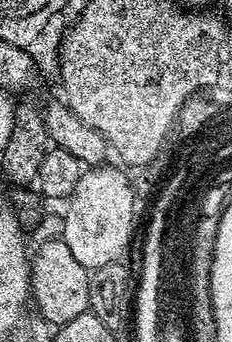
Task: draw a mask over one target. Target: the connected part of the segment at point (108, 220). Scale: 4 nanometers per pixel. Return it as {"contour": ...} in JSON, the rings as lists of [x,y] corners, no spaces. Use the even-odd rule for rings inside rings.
{"contour":[[[101,164],[95,168],[83,171],[80,182],[72,197],[66,202],[68,211],[63,211],[64,233],[62,241],[74,252],[74,260],[82,264],[89,272],[102,268],[111,262],[121,261],[132,242],[132,217],[136,214],[136,194],[128,183],[128,178],[120,170],[115,170],[109,164]]]}

